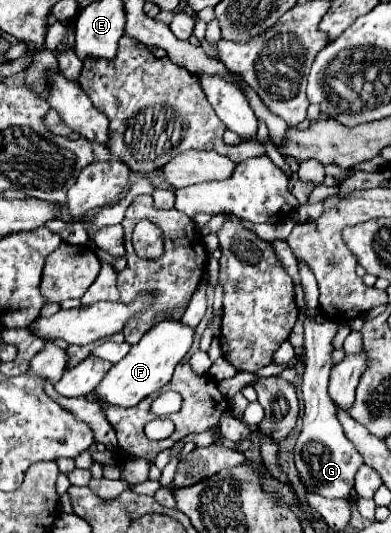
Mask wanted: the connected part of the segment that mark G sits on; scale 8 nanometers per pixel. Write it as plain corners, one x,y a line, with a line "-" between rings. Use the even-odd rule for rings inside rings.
297,286
295,288
295,302
297,302
297,306
299,306
299,311
305,315
305,344
303,344
303,350
305,350
305,356
303,356
303,362
305,362
305,374
303,374
303,402
305,402
305,410
303,410
303,428
301,428
301,434
299,434
299,440
297,440
297,446
295,446
295,466
297,466
297,472
299,472
299,476
301,476
301,480
307,484
307,486
311,486
313,488
313,492
317,492
317,494
321,494
321,496
325,496
325,498
349,498
351,496
351,490
353,490
353,476
355,476
355,472
357,472
357,468
363,464
363,460
361,460
361,454
357,452
357,448
345,438
345,434
343,434
343,428
341,428
341,424
339,424
339,420
337,420
337,416
335,416
335,406
333,406
333,402
329,400
329,394
327,394
327,382
329,382
329,372
331,372
331,368
333,368
333,358
331,358
331,354
335,352
335,348
333,348
333,338
335,338
335,334
337,334
338,323
337,322
325,322
325,324
317,324
317,322
311,322
309,318
307,318
307,314
305,314
305,299
304,299
304,290
301,286

